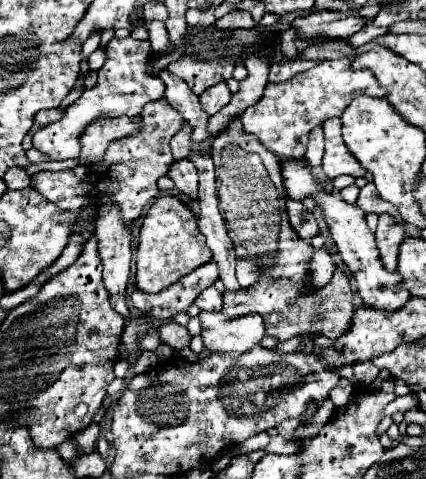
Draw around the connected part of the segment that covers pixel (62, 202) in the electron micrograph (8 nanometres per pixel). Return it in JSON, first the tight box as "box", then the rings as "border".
{"box":[31,98,183,224],"border":[[[165,98],[157,102],[149,102],[143,108],[143,130],[137,136],[115,140],[109,144],[103,162],[93,166],[89,170],[89,176],[81,182],[75,178],[71,170],[61,170],[61,172],[39,172],[31,178],[31,186],[41,192],[47,200],[57,204],[63,210],[79,212],[79,208],[91,204],[101,204],[103,194],[113,194],[115,202],[121,206],[123,220],[125,224],[131,224],[135,218],[143,214],[143,208],[159,196],[157,188],[157,178],[167,174],[167,168],[171,166],[171,150],[169,150],[169,140],[171,136],[181,128],[183,118],[177,110],[169,106]]]}

